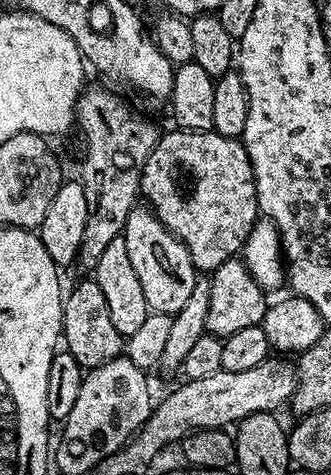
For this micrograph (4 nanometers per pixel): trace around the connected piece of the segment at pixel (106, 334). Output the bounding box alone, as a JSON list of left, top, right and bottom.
[61,278,125,370]

